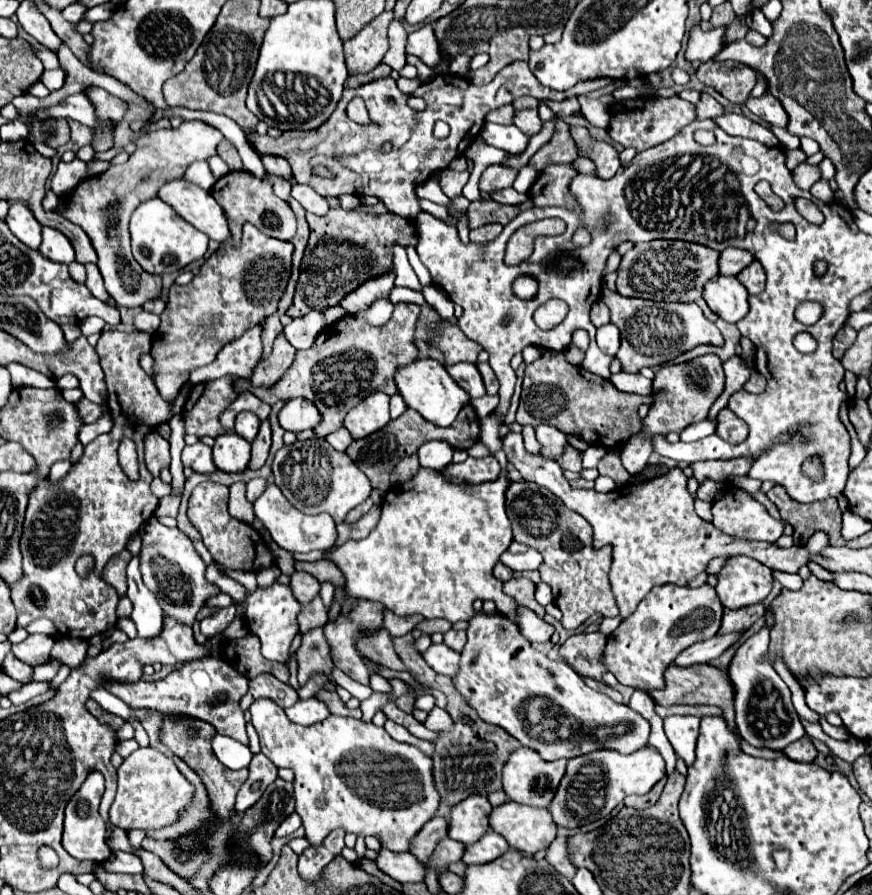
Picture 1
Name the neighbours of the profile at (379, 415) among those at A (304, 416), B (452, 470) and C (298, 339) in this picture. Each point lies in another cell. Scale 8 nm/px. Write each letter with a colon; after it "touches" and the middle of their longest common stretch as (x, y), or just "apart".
A: apart
B: apart
C: apart

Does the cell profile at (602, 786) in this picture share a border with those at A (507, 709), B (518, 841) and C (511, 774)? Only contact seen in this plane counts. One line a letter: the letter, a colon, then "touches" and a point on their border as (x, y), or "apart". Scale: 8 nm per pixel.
A: touches (608, 749)
B: touches (552, 818)
C: touches (558, 784)

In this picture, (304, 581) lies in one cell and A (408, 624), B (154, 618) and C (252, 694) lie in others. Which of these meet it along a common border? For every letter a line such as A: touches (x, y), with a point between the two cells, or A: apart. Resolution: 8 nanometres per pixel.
A: apart
B: apart
C: apart

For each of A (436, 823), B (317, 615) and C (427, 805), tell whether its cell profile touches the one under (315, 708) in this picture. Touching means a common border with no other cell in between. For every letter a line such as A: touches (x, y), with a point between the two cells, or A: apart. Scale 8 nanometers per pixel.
A: apart
B: apart
C: touches (299, 723)

